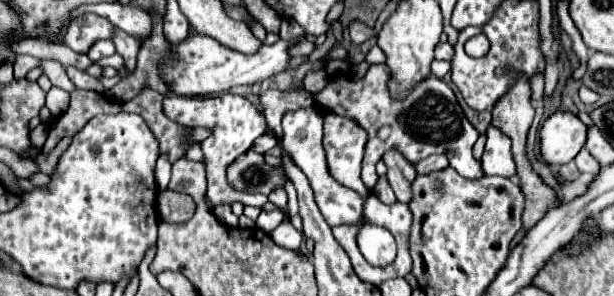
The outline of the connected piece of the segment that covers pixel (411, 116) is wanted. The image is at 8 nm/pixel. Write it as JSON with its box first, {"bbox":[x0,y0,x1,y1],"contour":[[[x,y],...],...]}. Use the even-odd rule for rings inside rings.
{"bbox":[315,65,483,189],"contour":[[[371,65],[363,79],[353,81],[345,75],[339,75],[333,77],[329,85],[315,95],[315,105],[321,111],[355,117],[359,125],[367,131],[369,141],[361,169],[363,183],[369,185],[369,189],[375,187],[377,183],[375,163],[383,157],[383,153],[389,147],[397,147],[399,151],[405,151],[411,163],[419,163],[421,159],[433,153],[445,153],[449,157],[449,165],[455,167],[455,171],[459,171],[469,179],[481,179],[483,177],[481,161],[477,161],[471,155],[471,147],[477,141],[479,133],[465,119],[453,89],[439,77],[429,75],[429,79],[425,79],[425,83],[421,83],[421,87],[417,87],[417,91],[409,95],[405,103],[393,103],[393,99],[389,99],[389,89],[385,87],[385,79],[389,79],[389,69],[385,65]]]}

